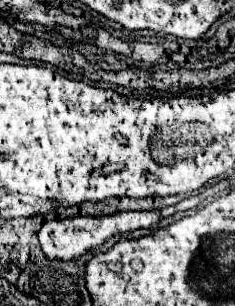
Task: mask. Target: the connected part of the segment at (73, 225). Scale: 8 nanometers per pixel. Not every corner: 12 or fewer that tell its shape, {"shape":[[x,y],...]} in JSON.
{"shape":[[177,206],[47,220],[47,258],[73,260],[109,236],[145,230]]}

